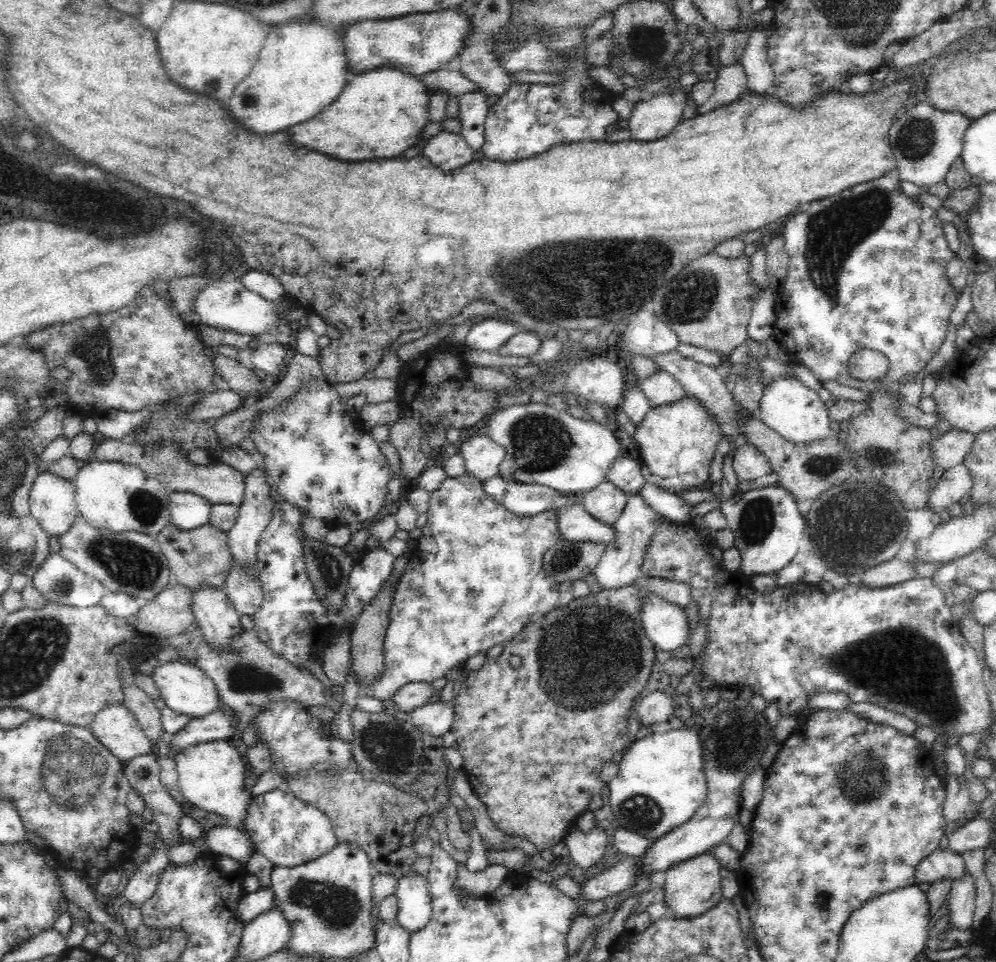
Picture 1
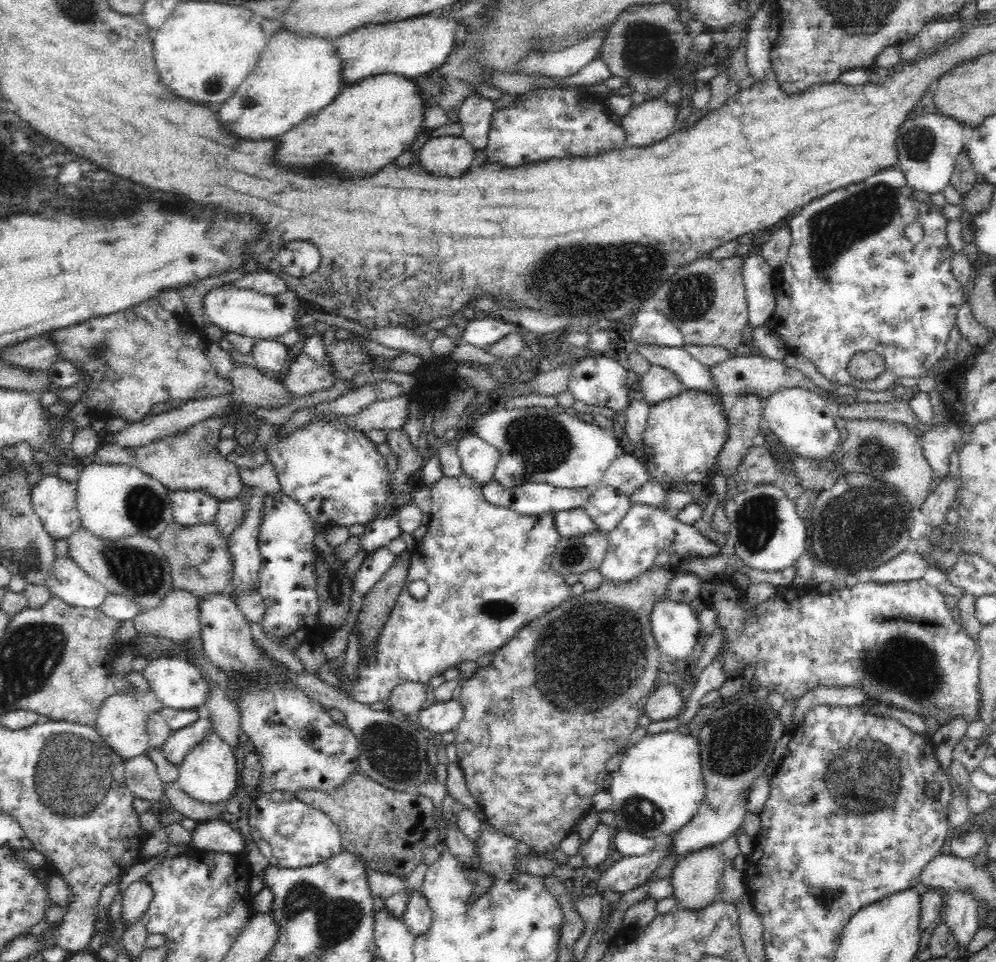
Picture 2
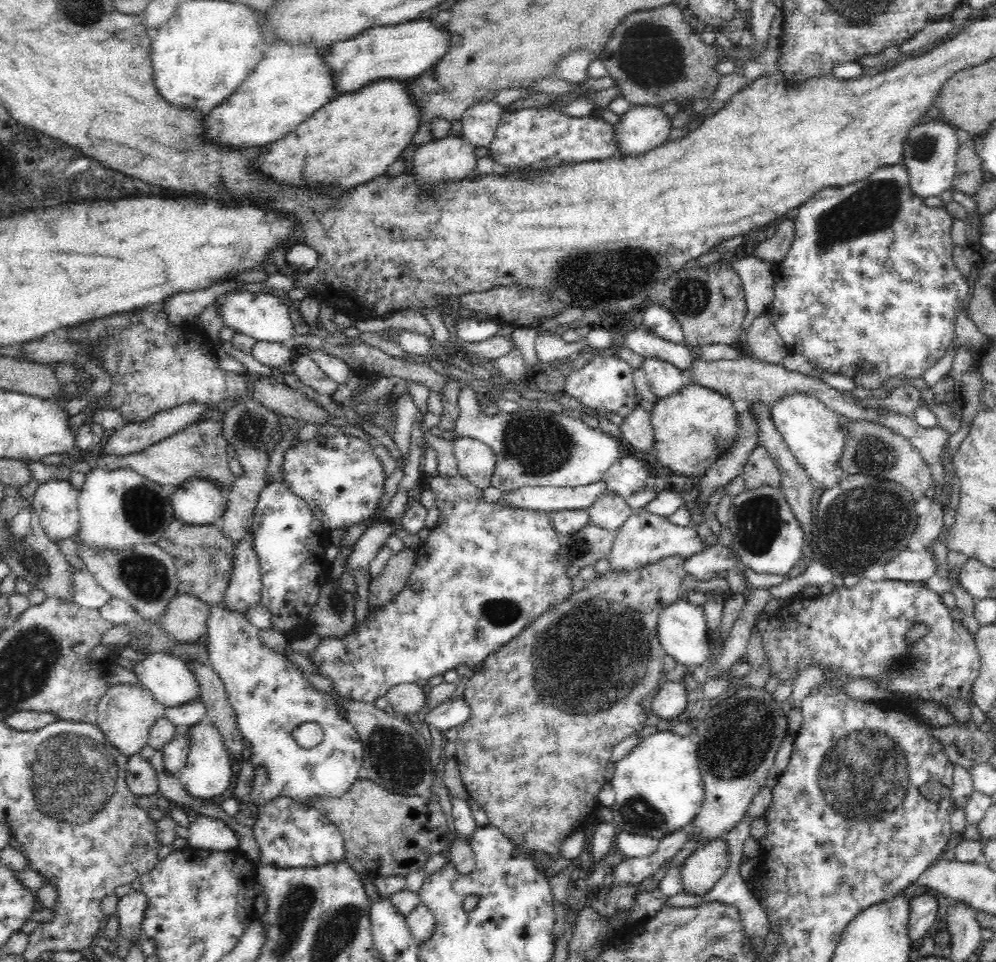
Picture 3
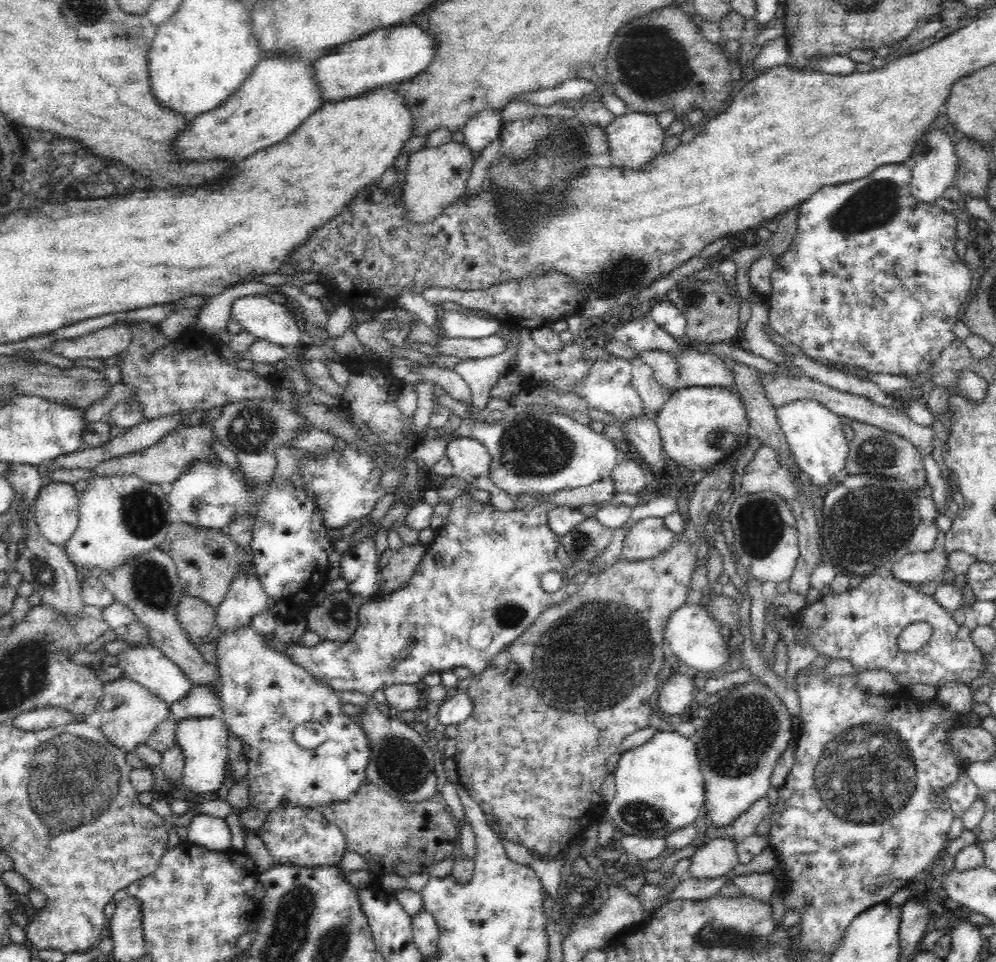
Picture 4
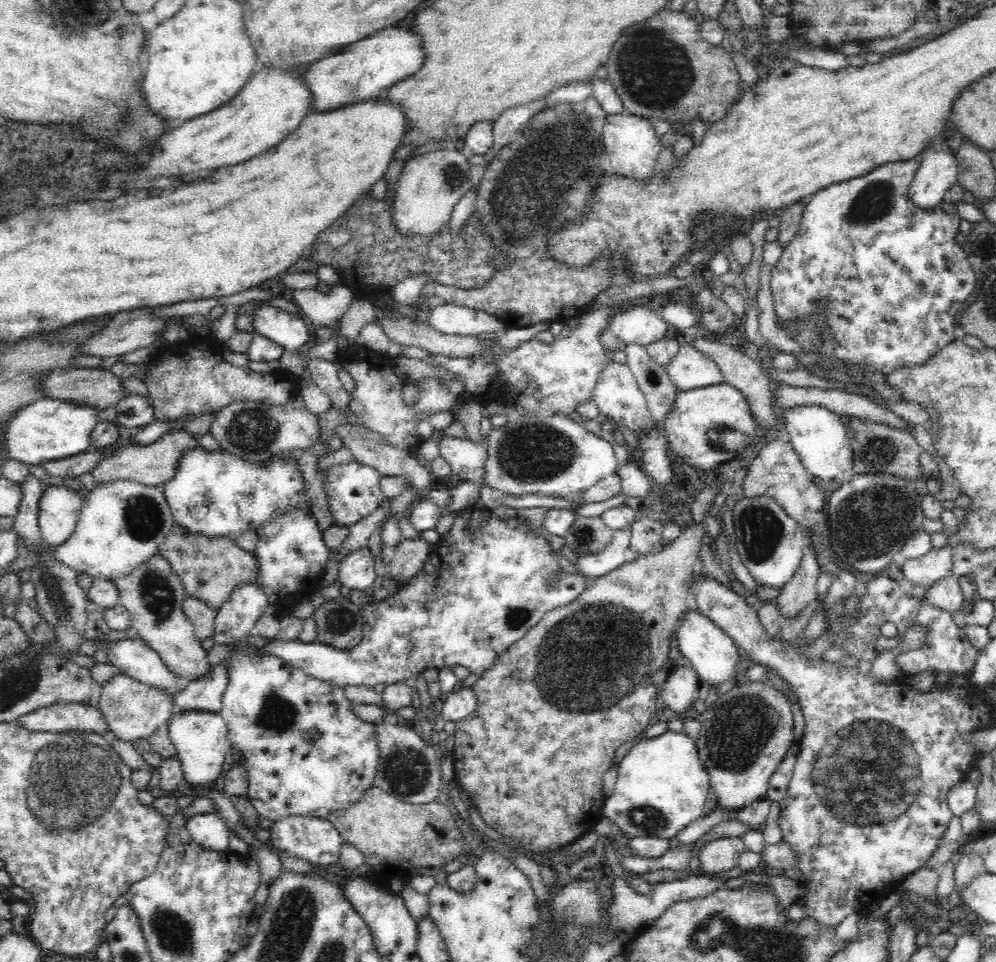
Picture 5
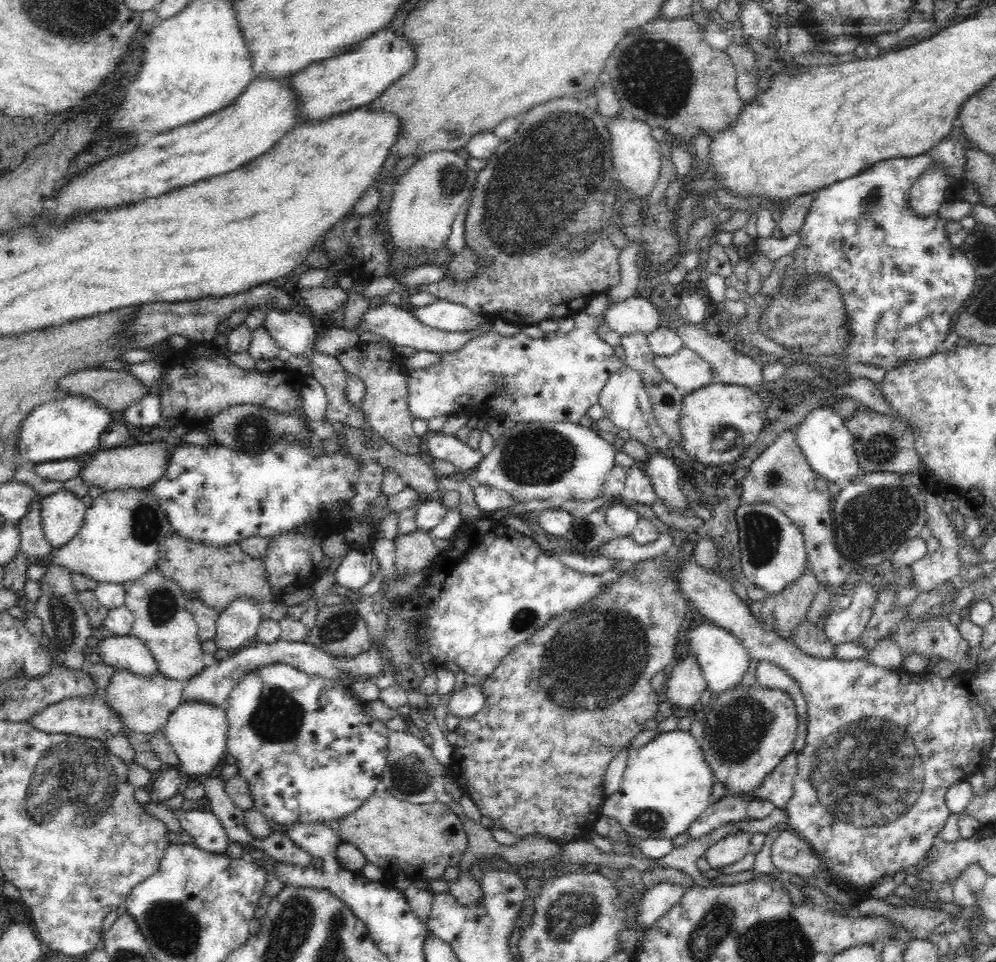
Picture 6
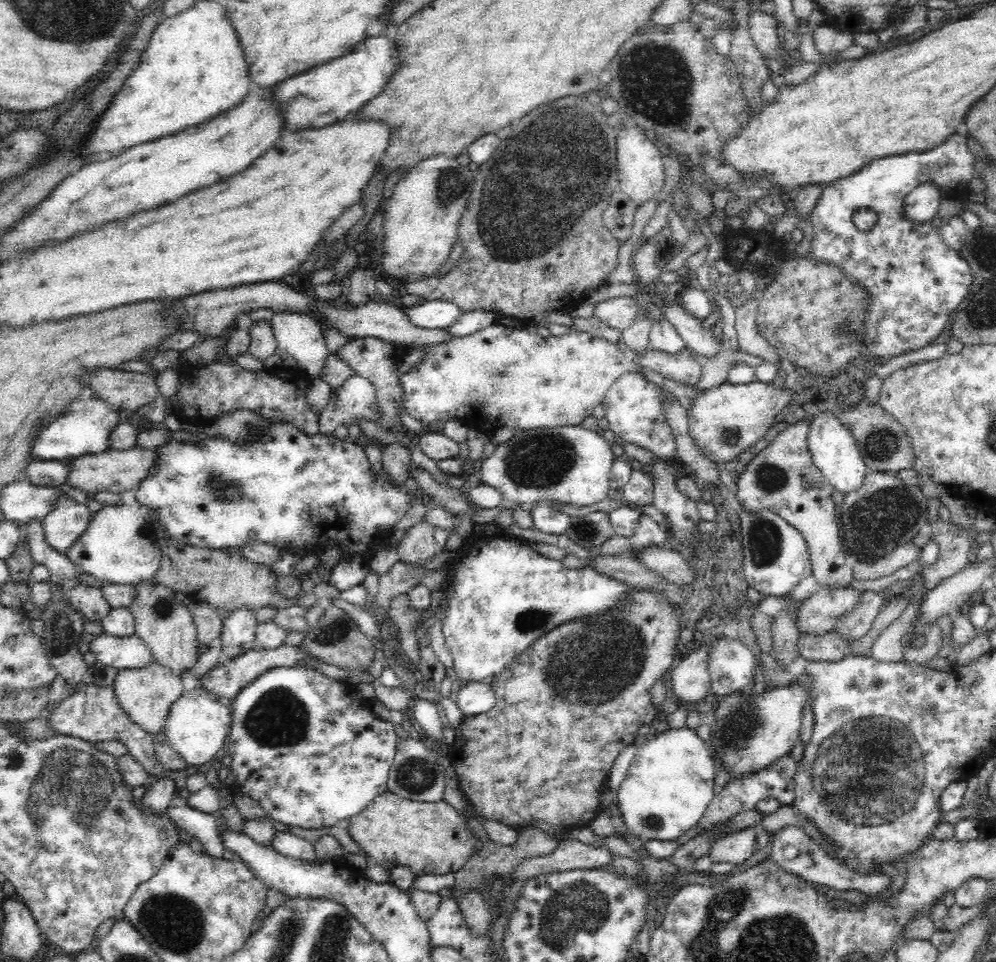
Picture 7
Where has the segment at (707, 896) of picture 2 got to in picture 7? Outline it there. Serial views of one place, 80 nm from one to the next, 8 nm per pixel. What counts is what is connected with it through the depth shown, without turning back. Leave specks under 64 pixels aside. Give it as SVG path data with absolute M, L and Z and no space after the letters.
M756 825L746 826L718 840L710 849L712 863L730 863L731 866L738 868L750 864L755 855L753 852L757 839L755 828Z

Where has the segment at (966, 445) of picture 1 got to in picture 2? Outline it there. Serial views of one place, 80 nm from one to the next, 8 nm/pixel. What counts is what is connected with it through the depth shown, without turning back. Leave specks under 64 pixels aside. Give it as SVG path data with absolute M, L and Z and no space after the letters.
M907 424L902 425L906 425L908 429L912 429L912 431L916 433L918 443L920 443L920 447L922 447L922 454L926 457L933 475L940 481L946 478L948 474L948 456L950 456L950 454L954 452L954 448L956 448L956 440L958 440L960 438L960 434L962 434L961 426L958 426L957 424L946 424L921 429L919 426L907 426Z

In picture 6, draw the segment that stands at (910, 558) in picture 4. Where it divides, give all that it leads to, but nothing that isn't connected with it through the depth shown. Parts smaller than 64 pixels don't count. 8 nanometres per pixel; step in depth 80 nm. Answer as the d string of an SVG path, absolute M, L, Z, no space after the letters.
M925 493L926 512L928 513L926 525L932 532L934 532L934 536L938 534L939 548L936 552L926 554L920 560L911 564L912 572L915 575L916 587L919 591L928 592L934 590L943 582L958 578L961 572L961 567L964 565L962 558L959 556L961 548L959 547L960 540L957 538L957 532L952 526L950 519L948 519L947 514L942 511L942 505L945 501L944 496L940 493Z

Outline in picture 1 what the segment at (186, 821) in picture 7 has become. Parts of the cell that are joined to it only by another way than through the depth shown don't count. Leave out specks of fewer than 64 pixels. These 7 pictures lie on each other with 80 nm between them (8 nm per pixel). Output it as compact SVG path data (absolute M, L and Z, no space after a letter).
M214 825L204 828L202 838L207 849L212 853L238 860L246 864L251 854L251 839L247 833L242 833L237 825Z

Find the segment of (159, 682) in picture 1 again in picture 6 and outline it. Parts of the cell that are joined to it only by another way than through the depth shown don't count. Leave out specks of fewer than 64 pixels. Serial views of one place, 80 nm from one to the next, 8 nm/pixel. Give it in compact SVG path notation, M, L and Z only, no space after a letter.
M132 634L126 636L112 635L98 641L93 652L98 654L101 662L123 669L138 676L156 674L158 665L146 643Z

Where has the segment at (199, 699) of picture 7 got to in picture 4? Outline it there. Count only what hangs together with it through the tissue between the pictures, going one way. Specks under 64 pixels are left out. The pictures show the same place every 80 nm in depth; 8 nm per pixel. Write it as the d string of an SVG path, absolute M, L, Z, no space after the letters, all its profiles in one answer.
M220 716L206 718L182 718L174 721L175 742L182 750L185 766L182 774L182 786L197 794L211 793L218 790L224 783L224 776L228 772L230 750L230 733Z

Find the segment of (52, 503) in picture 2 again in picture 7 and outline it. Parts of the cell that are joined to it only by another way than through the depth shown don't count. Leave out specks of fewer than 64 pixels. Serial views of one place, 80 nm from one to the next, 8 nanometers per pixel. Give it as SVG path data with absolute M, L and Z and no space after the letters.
M62 495L41 522L46 543L66 554L88 530L92 515L86 503Z

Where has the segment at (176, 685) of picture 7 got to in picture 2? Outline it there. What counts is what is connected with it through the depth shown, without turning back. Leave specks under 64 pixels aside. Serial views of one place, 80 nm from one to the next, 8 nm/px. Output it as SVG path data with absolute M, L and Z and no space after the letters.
M137 689L128 692L117 691L110 694L102 706L99 706L97 721L94 725L98 730L98 735L104 739L106 745L117 752L125 762L130 758L139 755L145 755L149 750L149 737L147 736L148 724L147 718L154 713L160 713L163 709L162 703L156 698L156 695L150 691L138 691Z

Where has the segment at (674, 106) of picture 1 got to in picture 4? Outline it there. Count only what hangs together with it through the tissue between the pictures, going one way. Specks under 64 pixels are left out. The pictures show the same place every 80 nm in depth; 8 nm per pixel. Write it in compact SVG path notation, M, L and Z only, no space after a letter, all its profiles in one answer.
M632 111L614 117L612 122L604 127L604 133L612 166L634 171L649 165L649 162L662 150L665 139L664 131L660 129L656 116Z

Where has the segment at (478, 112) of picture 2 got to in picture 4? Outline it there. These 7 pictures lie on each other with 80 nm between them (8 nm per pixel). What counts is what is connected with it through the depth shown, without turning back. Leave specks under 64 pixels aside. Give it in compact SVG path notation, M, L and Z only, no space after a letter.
M485 110L476 113L463 128L465 142L473 152L482 152L499 135L500 112Z

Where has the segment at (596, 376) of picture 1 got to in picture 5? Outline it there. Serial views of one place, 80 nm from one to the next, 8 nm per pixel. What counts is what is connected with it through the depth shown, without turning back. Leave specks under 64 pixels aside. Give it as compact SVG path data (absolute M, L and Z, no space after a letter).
M627 363L609 364L603 373L599 374L598 384L594 386L592 392L592 400L598 405L598 408L606 418L610 418L616 424L621 424L632 430L636 436L642 431L651 431L654 427L658 427L655 420L652 418L648 408L648 402L644 393L640 391L638 382Z

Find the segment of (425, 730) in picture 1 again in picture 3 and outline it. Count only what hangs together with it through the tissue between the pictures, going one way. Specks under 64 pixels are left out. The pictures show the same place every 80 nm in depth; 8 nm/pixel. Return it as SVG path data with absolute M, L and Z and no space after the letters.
M463 696L455 700L448 699L427 714L425 724L432 725L441 732L446 732L448 729L457 728L466 722L470 713L470 705Z

